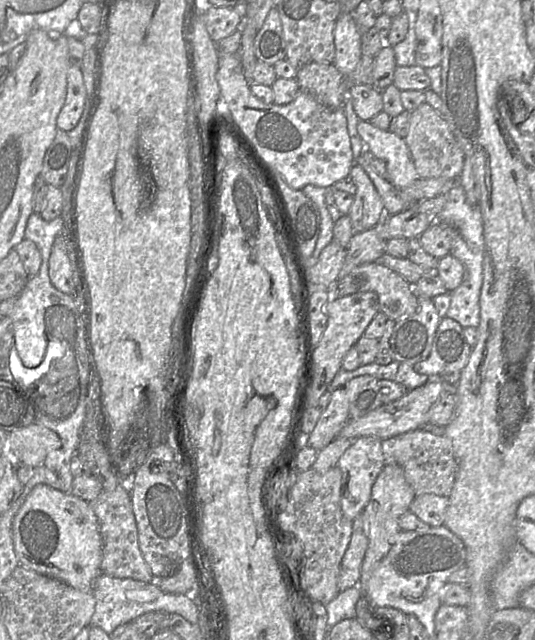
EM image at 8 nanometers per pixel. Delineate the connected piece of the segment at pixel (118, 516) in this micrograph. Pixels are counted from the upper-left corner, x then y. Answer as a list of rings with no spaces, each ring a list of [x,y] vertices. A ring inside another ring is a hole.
[[[122,479],[112,491],[103,490],[93,501],[88,502],[94,511],[102,537],[101,570],[116,578],[132,578],[151,582],[152,574],[139,548],[138,530],[130,498],[130,479]]]

